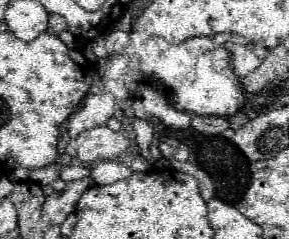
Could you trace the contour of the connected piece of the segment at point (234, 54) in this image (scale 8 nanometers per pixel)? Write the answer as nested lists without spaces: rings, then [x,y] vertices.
[[[233,46],[231,48],[231,62],[239,78],[245,78],[259,66],[259,58],[247,46]]]

